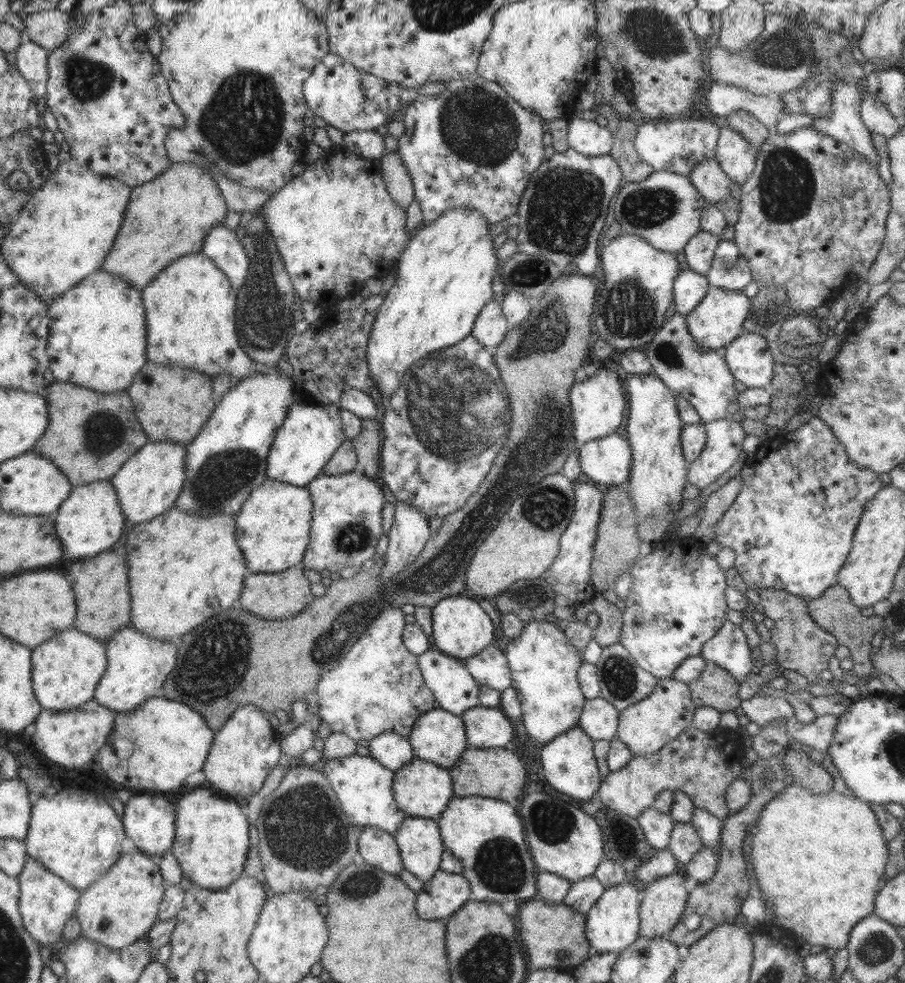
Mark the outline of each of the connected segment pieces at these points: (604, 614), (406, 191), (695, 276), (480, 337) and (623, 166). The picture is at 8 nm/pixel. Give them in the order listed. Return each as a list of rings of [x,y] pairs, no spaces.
[[[596,594],[592,603],[594,612],[599,616],[594,639],[601,647],[618,643],[623,629],[622,610],[616,605],[609,603],[603,594]]]
[[[397,150],[381,158],[381,177],[393,201],[407,209],[414,200],[414,189],[411,176]]]
[[[680,269],[678,274],[673,284],[675,312],[686,316],[700,304],[701,298],[708,290],[709,282],[706,276],[692,269]]]
[[[488,301],[476,317],[471,335],[482,346],[492,350],[505,339],[510,329],[501,305]]]
[[[623,117],[618,132],[613,132],[613,147],[609,155],[618,163],[625,183],[640,182],[655,170],[640,158],[635,147],[638,125]]]

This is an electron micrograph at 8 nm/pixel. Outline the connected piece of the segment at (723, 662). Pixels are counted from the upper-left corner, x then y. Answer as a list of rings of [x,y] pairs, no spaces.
[[[726,619],[720,630],[703,644],[700,655],[707,663],[715,662],[727,670],[741,683],[751,674],[755,664],[752,651],[740,626]]]

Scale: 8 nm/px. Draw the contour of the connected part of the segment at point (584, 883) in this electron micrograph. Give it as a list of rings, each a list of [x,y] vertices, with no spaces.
[[[592,875],[571,883],[563,903],[585,915],[604,891],[604,885]]]

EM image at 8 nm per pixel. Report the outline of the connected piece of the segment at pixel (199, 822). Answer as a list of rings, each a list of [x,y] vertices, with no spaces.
[[[196,788],[190,794],[182,794],[175,806],[175,837],[171,852],[176,857],[183,878],[189,878],[197,886],[208,890],[220,890],[232,884],[238,877],[244,874],[248,849],[251,846],[249,841],[249,822],[246,819],[244,803],[237,799],[228,797],[220,792],[216,794],[213,788]]]

